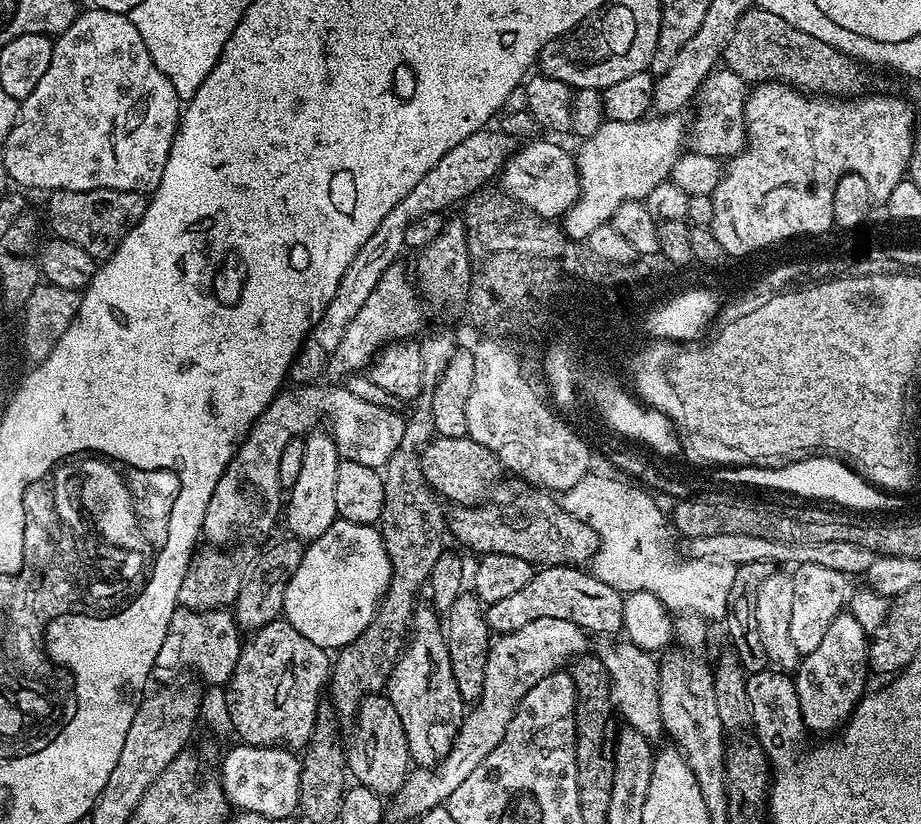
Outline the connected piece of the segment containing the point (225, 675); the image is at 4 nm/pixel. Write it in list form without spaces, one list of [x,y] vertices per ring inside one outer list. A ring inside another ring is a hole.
[[[180,608],[172,615],[168,633],[162,642],[162,650],[158,650],[156,668],[164,672],[180,672],[183,668],[193,668],[206,683],[224,686],[234,674],[234,666],[238,666],[241,647],[242,631],[228,608],[211,608],[205,612],[196,612],[193,608]]]

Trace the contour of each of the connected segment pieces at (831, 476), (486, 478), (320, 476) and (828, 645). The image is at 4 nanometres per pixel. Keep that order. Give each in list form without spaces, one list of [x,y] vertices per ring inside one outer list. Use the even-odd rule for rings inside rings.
[[[823,454],[796,458],[783,466],[736,466],[731,472],[738,483],[753,484],[751,487],[756,490],[769,488],[772,494],[787,493],[792,498],[804,497],[807,500],[829,496],[833,496],[834,500],[848,498],[860,502],[859,508],[869,514],[875,513],[875,508],[896,508],[901,500],[899,495],[889,494],[869,483],[845,461]],[[784,466],[785,468],[780,468]]]
[[[433,435],[420,450],[420,465],[432,491],[445,501],[452,500],[448,502],[456,506],[475,506],[481,503],[489,495],[493,487],[492,479],[496,476],[496,468],[498,469],[495,454],[486,450],[486,446],[474,442],[468,435],[462,438]]]
[[[327,431],[307,433],[304,440],[304,453],[302,454],[302,471],[298,474],[298,482],[286,496],[287,530],[293,537],[301,542],[317,540],[337,520],[334,493],[338,490],[338,466],[340,465],[340,452],[336,443],[332,441]]]
[[[845,610],[838,614],[838,618],[834,618],[834,622],[830,622],[830,626],[826,629],[826,635],[822,637],[821,644],[816,649],[810,650],[810,654],[801,659],[795,669],[794,679],[798,694],[798,706],[802,710],[804,727],[809,733],[828,732],[824,734],[832,734],[848,723],[848,717],[852,715],[856,704],[866,695],[866,689],[869,687],[869,685],[867,686],[868,676],[870,677],[869,643],[870,634],[862,626],[862,622],[858,622],[858,618],[852,616],[851,611]]]

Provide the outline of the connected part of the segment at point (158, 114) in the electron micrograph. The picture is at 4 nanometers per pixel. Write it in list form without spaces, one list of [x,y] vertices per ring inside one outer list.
[[[89,7],[89,12],[81,11],[65,32],[55,37],[50,54],[50,67],[38,86],[34,86],[34,94],[30,94],[24,100],[19,101],[16,114],[16,124],[10,130],[6,138],[6,146],[2,149],[2,158],[6,162],[9,181],[13,185],[21,184],[24,188],[48,188],[47,190],[98,190],[109,188],[110,190],[126,190],[127,192],[142,192],[151,194],[162,182],[162,170],[166,170],[166,162],[170,154],[170,146],[174,142],[176,127],[180,125],[180,113],[182,101],[180,95],[174,90],[170,78],[154,66],[150,58],[150,50],[146,50],[146,42],[142,42],[142,34],[134,26],[134,22],[123,12],[111,12],[101,8]]]

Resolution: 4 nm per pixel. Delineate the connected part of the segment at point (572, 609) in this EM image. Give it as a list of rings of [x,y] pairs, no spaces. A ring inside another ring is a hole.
[[[554,564],[533,571],[524,589],[486,608],[489,629],[496,634],[522,630],[522,626],[534,622],[534,618],[566,618],[566,622],[574,622],[588,634],[619,633],[624,627],[624,596],[583,567]]]

